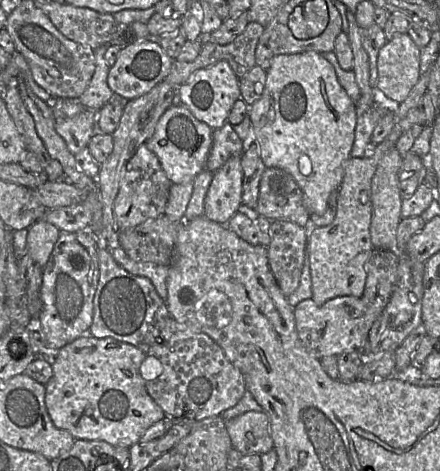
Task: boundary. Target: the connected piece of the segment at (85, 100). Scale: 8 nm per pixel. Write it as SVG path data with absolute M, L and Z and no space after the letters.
M103 45L94 50L95 71L87 89L78 98L79 102L87 109L99 111L112 97L117 96L107 83L110 67L106 63L104 55L108 46L110 45Z

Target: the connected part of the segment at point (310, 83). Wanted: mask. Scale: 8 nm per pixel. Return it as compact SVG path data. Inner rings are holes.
M307 51L277 55L266 71L265 87L260 98L250 106L250 137L268 168L288 172L303 193L303 202L310 215L321 215L327 209L331 192L339 189L344 162L351 157L357 122L355 103L340 85L334 67L321 53Z

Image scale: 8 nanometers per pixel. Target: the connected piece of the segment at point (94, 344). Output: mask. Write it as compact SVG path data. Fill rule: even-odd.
M84 334L57 350L53 354L52 359L53 375L45 385L45 404L54 425L59 429L70 432L75 439L106 441L111 445L127 448L136 444L152 425L166 416L161 407L152 399L146 390L145 380L140 370L145 357L146 354L142 350L129 343L118 341L111 337L96 338L91 334Z

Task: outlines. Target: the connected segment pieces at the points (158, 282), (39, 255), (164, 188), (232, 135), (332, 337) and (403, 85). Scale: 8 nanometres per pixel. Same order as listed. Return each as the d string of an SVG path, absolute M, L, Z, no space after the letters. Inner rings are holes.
M117 245L111 247L114 260L131 274L144 276L154 285L159 296L167 298L167 275L169 266L157 265L152 262L137 262L128 257L124 249Z
M40 219L28 228L26 252L42 269L47 264L61 231L53 224Z
M141 145L125 165L113 202L116 232L164 215L171 185L156 154L147 145Z
M226 122L221 128L214 129L212 145L204 169L216 172L230 157L242 155L244 142L239 138L233 126Z
M373 248L365 263L366 281L360 297L339 296L318 306L312 298L293 308L298 337L308 353L320 360L344 352L367 350L369 331L390 300L397 282L399 258L389 249Z
M408 33L395 35L379 50L376 88L397 104L410 94L420 77L420 48Z

